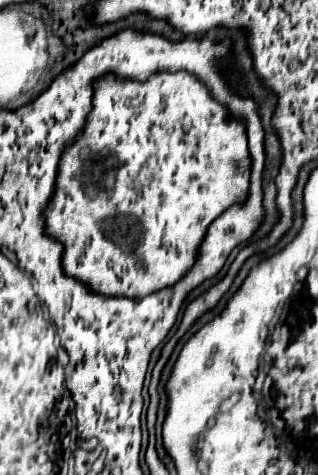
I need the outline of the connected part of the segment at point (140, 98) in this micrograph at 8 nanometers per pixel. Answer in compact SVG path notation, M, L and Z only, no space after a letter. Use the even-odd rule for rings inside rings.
M176 71L176 73L154 73L154 75L148 77L148 81L132 81L132 79L120 79L120 77L114 77L114 75L110 75L110 77L104 75L104 77L100 77L92 87L94 87L94 95L92 95L92 111L88 113L82 131L80 131L80 133L76 135L76 139L74 139L74 141L64 149L64 153L62 153L62 157L60 157L60 163L58 163L56 187L54 187L54 193L52 193L52 197L50 197L50 201L48 201L46 209L44 209L44 233L46 233L50 239L54 239L54 241L58 241L58 243L64 245L64 251L62 251L62 271L64 271L64 275L68 275L68 277L72 277L72 279L76 279L76 281L88 285L88 289L90 289L92 293L106 295L106 297L128 297L128 299L140 301L142 297L146 297L146 295L150 295L150 293L156 293L156 291L160 291L160 289L164 289L164 287L172 287L172 285L176 285L176 283L178 283L178 281L180 281L180 279L182 279L182 277L184 277L184 275L194 267L194 263L196 263L196 259L198 259L200 243L204 241L204 235L206 235L210 223L212 223L218 215L222 215L228 207L238 205L238 203L244 203L244 201L248 199L248 187L250 187L250 165L252 165L252 159L250 159L248 145L246 145L246 121L244 121L244 117L234 117L234 115L228 111L226 105L218 103L218 101L210 95L210 89L208 89L200 79L196 79L192 73L186 73L186 71Z

